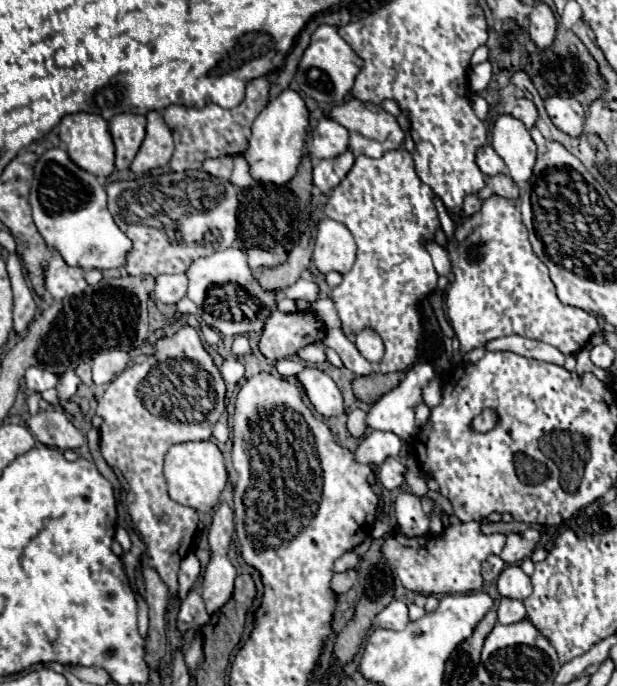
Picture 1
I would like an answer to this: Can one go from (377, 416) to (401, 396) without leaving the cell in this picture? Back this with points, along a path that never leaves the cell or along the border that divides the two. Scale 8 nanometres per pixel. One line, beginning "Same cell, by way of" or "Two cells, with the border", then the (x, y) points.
Same cell, by way of (381, 409)

